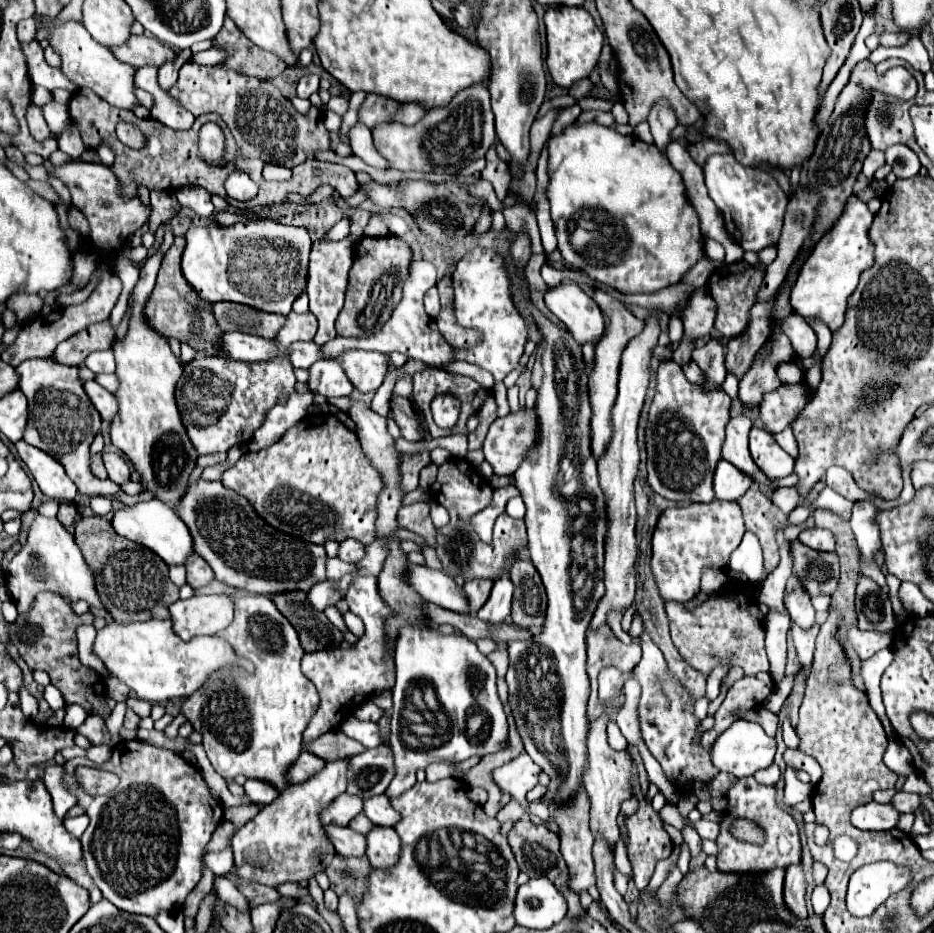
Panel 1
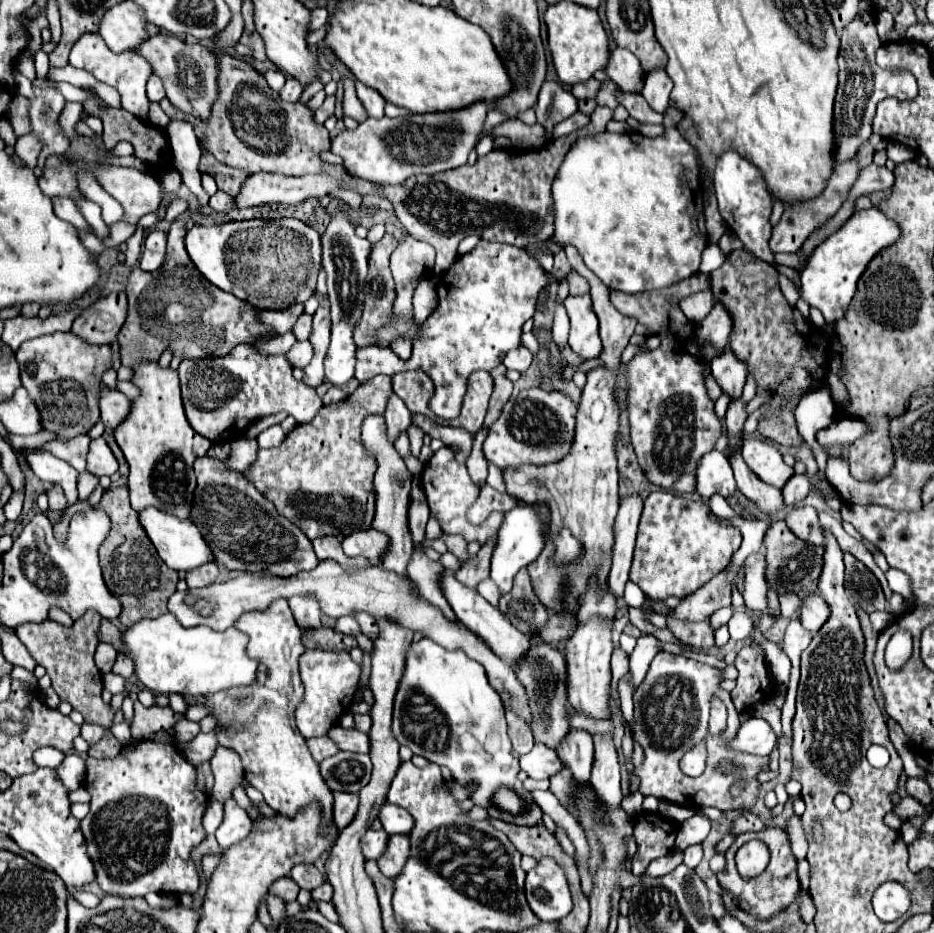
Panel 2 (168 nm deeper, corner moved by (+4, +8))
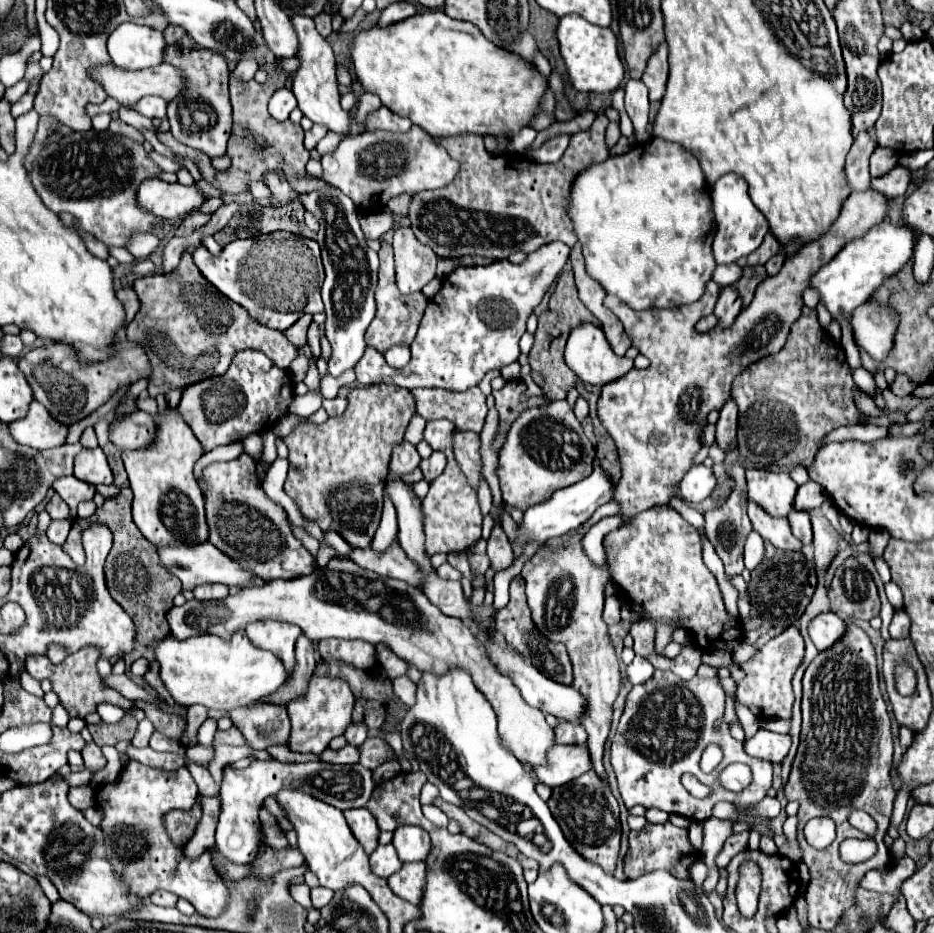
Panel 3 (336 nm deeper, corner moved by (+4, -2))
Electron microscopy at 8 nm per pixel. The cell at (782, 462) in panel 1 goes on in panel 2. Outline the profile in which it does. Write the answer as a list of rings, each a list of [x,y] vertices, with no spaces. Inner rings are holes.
[[[744,439],[742,441],[742,457],[746,465],[766,483],[774,487],[784,487],[784,483],[792,477],[792,467],[788,467],[782,459],[782,453],[764,439]]]

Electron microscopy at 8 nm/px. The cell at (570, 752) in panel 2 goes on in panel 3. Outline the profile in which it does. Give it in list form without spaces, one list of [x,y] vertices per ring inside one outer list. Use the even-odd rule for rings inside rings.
[[[560,721],[554,727],[554,733],[556,733],[556,743],[562,743],[562,745],[582,745],[588,739],[586,729],[582,729],[580,723]]]

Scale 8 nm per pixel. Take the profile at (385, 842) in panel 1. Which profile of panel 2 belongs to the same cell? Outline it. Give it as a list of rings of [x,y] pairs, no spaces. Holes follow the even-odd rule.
[[[390,835],[388,837],[388,847],[382,855],[382,859],[378,859],[378,867],[386,877],[396,877],[400,873],[400,869],[404,867],[406,859],[408,859],[408,837],[406,835]]]

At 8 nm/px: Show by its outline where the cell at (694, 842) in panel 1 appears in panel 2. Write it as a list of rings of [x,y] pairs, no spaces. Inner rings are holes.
[[[696,844],[688,847],[686,851],[684,851],[684,863],[688,865],[688,867],[696,867],[699,865],[703,858],[703,848],[701,844]]]

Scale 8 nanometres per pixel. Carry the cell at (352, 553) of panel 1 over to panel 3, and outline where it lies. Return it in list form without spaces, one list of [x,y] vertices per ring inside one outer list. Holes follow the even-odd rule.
[[[394,541],[384,553],[376,553],[376,551],[372,551],[372,547],[354,549],[350,553],[350,559],[356,565],[370,569],[378,575],[400,579],[400,581],[406,581],[408,585],[414,585],[414,587],[422,585],[422,573],[418,573],[418,567],[414,565],[414,561],[410,561],[406,557],[406,553],[398,545],[398,541]]]

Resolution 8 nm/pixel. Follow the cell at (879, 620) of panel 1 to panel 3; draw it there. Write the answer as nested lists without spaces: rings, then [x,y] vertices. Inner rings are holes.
[[[856,557],[846,559],[828,585],[830,609],[842,619],[870,621],[880,613],[880,599],[870,571]]]

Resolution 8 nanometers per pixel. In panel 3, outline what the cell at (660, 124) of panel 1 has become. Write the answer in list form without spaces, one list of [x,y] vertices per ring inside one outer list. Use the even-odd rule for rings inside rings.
[[[666,41],[660,43],[650,55],[642,81],[650,89],[650,101],[660,101],[664,97],[666,81],[668,81],[668,45]]]

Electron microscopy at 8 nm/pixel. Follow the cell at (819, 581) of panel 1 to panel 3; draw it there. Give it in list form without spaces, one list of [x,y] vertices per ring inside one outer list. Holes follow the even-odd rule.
[[[764,543],[764,559],[756,569],[750,571],[750,581],[748,581],[750,603],[762,621],[780,629],[786,629],[788,625],[796,623],[804,613],[806,605],[810,603],[814,589],[816,589],[814,567],[802,553],[780,551],[774,549],[774,545]]]

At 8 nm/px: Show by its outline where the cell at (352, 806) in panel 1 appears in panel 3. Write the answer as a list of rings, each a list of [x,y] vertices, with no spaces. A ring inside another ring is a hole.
[[[362,807],[362,809],[348,809],[344,813],[344,817],[346,817],[354,837],[358,839],[358,843],[364,847],[366,855],[370,855],[378,847],[378,835],[380,835],[374,815],[366,807]]]

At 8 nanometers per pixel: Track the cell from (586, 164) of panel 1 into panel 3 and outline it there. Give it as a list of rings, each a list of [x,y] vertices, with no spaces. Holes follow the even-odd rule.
[[[652,139],[646,145],[634,145],[628,153],[608,157],[582,171],[572,187],[570,217],[584,249],[588,273],[632,309],[670,309],[688,305],[704,295],[706,283],[716,269],[712,255],[712,233],[716,221],[710,209],[710,193],[698,159],[676,143]]]

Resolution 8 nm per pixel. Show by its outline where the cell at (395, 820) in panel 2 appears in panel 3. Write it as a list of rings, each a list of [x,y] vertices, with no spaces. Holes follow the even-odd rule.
[[[398,827],[394,831],[394,847],[398,851],[398,857],[402,863],[412,861],[426,861],[430,853],[430,835],[420,827]]]

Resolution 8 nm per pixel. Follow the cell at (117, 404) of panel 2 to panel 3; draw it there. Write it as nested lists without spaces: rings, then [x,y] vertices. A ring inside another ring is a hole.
[[[134,411],[110,423],[110,441],[120,449],[148,449],[156,437],[156,421],[144,411]]]

